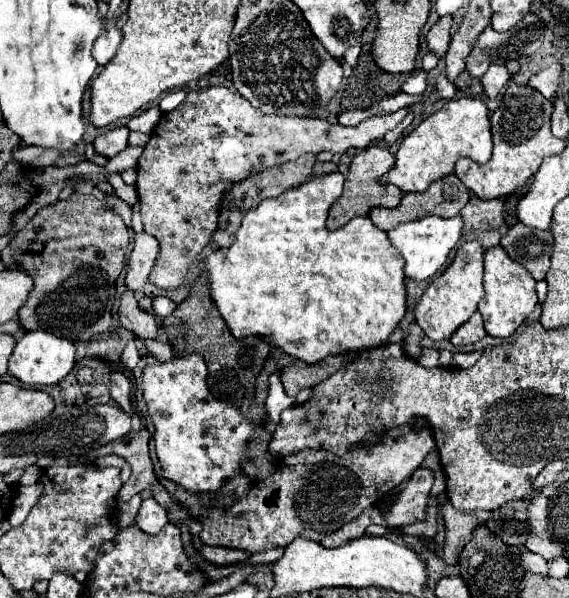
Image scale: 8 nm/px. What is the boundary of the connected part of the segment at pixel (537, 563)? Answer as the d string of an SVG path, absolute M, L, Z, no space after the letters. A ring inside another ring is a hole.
M523 551L523 553L519 555L519 563L521 563L525 569L529 569L529 571L533 571L533 573L537 573L537 575L549 577L549 565L547 565L547 561L545 561L541 555L535 555L535 553L531 553L531 551Z

